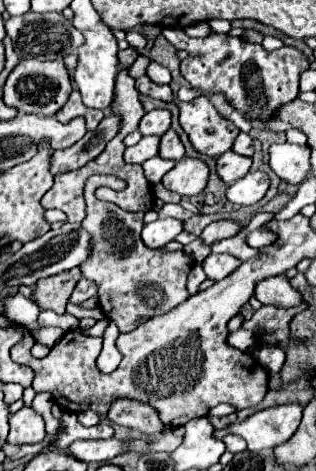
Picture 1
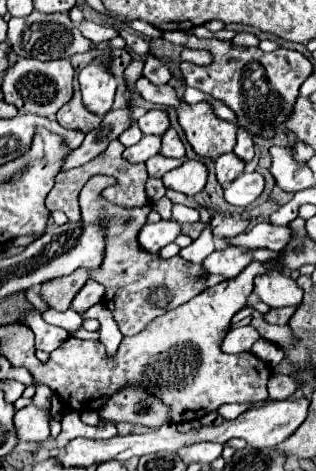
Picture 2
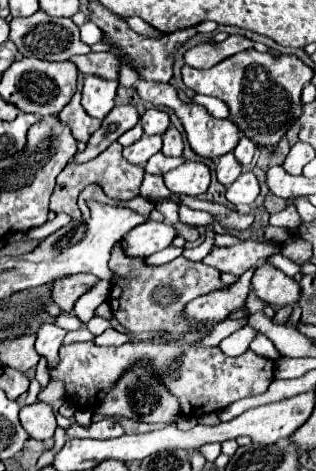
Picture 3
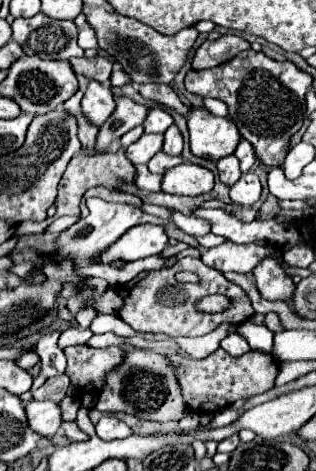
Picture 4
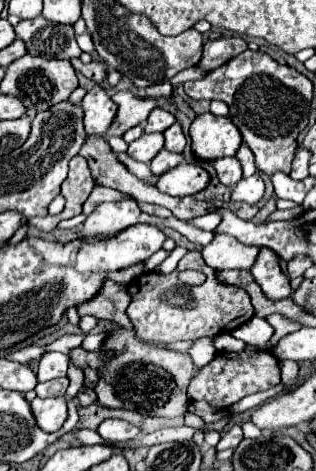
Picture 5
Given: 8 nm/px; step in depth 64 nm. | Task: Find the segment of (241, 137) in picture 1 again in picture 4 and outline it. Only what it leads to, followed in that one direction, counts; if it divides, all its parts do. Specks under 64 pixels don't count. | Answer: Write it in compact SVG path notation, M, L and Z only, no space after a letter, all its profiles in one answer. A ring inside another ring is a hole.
M240 140L240 144L238 144L238 148L236 148L236 158L240 160L240 168L242 168L242 172L246 174L246 172L250 172L250 168L254 166L254 162L256 162L256 156L254 156L254 152L252 152L252 146L246 142L246 140Z

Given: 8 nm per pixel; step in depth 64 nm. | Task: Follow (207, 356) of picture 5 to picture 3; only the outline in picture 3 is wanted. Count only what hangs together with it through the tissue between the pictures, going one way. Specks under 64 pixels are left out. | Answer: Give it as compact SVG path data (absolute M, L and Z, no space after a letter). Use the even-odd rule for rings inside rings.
M244 317L238 320L222 320L218 322L202 340L200 344L206 346L206 348L212 348L212 346L218 346L230 332L236 332L240 328L244 328L248 323L248 318Z

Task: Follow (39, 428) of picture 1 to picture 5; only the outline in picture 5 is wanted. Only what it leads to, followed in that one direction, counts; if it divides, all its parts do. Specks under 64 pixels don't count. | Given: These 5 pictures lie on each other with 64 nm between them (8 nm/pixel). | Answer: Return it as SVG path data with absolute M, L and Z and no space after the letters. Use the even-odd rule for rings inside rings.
M64 396L34 398L32 410L40 428L44 428L46 432L56 432L68 418L68 400Z

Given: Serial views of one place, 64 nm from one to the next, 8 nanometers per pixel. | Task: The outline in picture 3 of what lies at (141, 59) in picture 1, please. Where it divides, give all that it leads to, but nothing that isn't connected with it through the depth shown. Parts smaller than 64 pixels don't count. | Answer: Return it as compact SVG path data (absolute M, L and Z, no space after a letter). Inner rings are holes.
M122 64L118 68L118 82L120 82L120 86L130 88L130 86L134 86L138 82L138 76L136 76L136 72L132 68L128 68L126 64Z

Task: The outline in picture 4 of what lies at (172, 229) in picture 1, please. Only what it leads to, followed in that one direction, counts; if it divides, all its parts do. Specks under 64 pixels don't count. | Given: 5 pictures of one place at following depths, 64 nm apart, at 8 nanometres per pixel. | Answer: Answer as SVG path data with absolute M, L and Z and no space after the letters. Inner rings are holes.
M140 224L132 226L116 244L108 246L104 252L98 254L98 262L102 264L114 264L118 260L132 262L138 258L148 258L154 254L160 254L168 246L168 236L162 226L154 224Z

